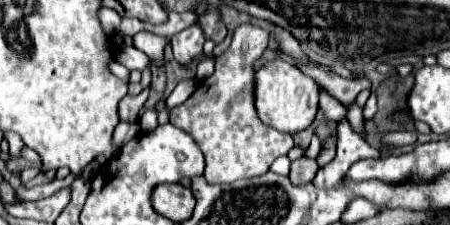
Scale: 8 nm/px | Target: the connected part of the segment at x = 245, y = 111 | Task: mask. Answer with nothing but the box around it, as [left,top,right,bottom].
[170,25,294,183]

